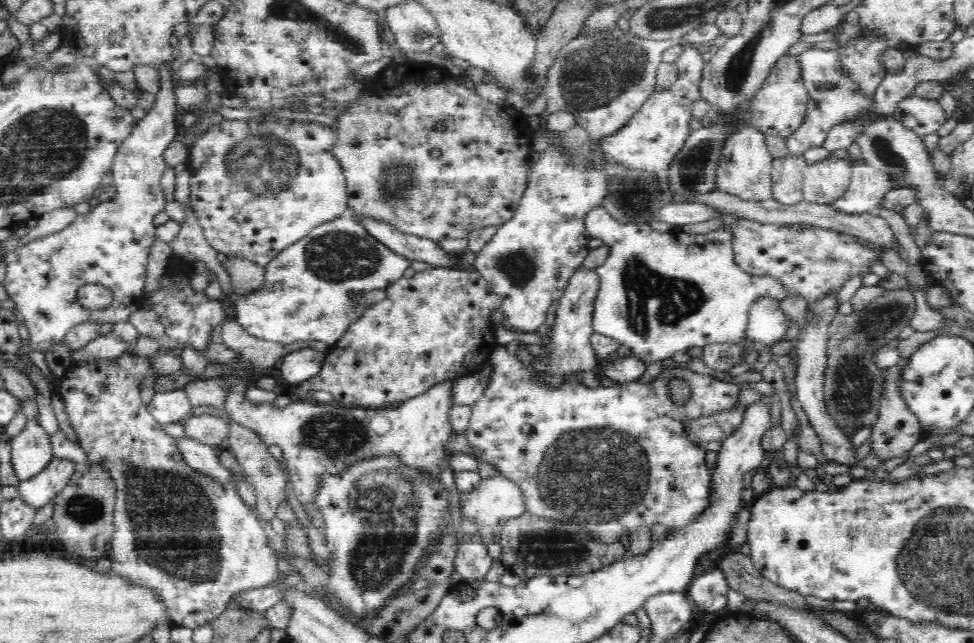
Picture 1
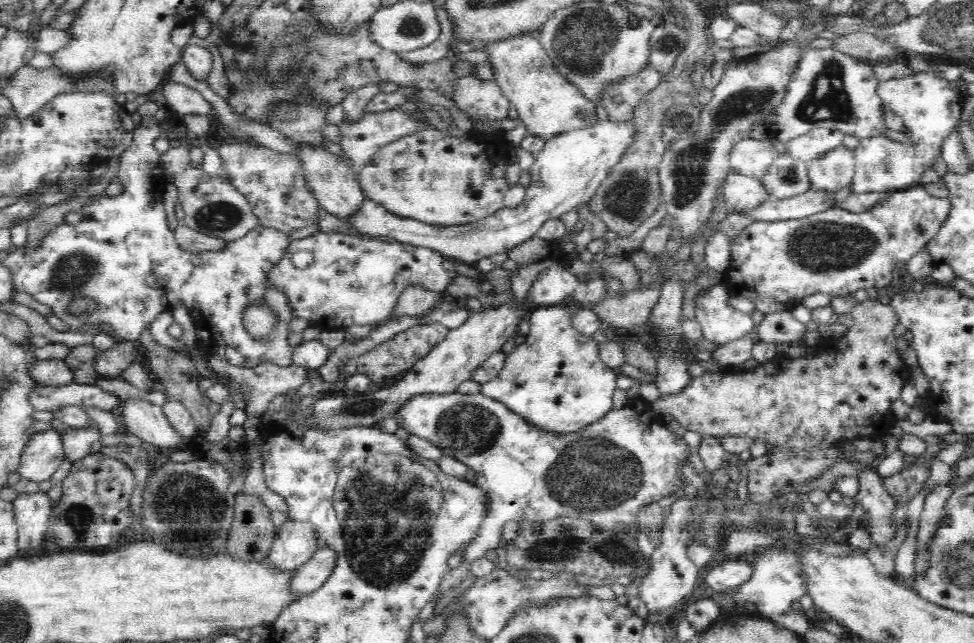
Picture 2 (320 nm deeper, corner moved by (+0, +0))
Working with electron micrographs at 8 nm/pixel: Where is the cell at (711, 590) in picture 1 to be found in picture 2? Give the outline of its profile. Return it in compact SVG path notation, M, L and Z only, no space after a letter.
M742 562L718 563L708 574L706 574L706 584L715 593L736 592L739 586L750 578L750 565Z

